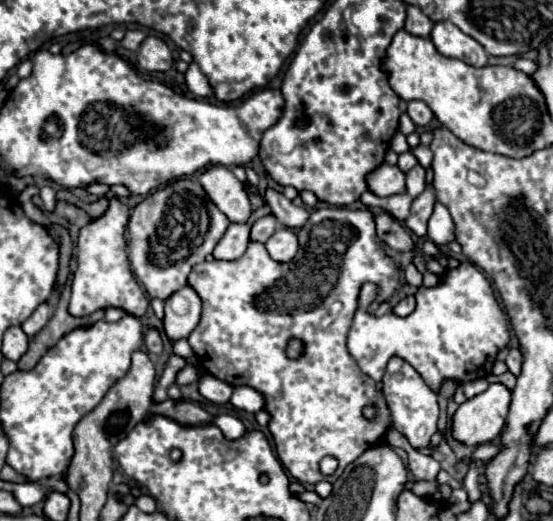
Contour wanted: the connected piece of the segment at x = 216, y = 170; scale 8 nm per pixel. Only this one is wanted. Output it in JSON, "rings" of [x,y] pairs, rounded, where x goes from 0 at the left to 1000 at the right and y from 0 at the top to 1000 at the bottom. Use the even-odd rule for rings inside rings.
{"rings":[[[385,317],[356,340],[360,355],[374,367],[382,386],[410,413],[421,428],[443,428],[454,413],[450,370],[443,351],[436,351],[418,324],[403,317]]]}

